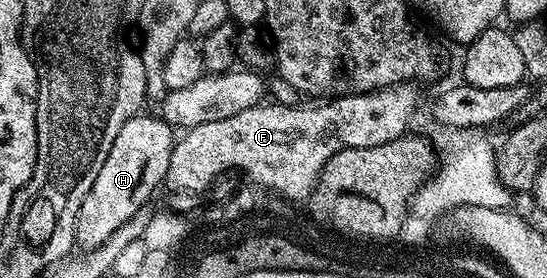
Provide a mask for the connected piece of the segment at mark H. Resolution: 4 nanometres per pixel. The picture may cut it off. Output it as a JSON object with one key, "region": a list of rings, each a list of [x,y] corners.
{"region":[[[139,113],[124,121],[124,129],[120,129],[120,133],[116,133],[116,141],[112,141],[112,149],[104,160],[104,166],[100,173],[96,173],[96,181],[92,181],[92,189],[84,197],[84,205],[80,205],[80,213],[76,217],[74,237],[79,248],[89,249],[108,241],[108,237],[112,237],[112,233],[116,233],[116,229],[120,229],[120,225],[132,217],[132,213],[151,202],[150,194],[163,186],[168,173],[168,161],[172,161],[176,131],[157,114],[146,114]]]}

